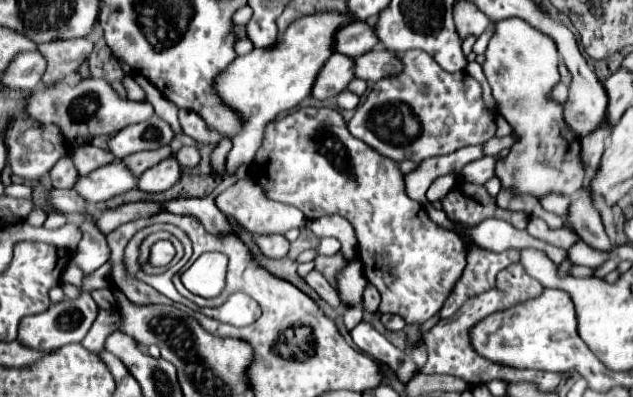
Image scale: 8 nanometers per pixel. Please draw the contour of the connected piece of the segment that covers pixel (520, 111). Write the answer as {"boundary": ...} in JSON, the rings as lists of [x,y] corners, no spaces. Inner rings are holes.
{"boundary":[[[517,17],[495,21],[493,37],[485,51],[483,73],[493,89],[499,113],[517,137],[509,155],[497,159],[495,165],[495,177],[499,177],[501,187],[537,199],[549,193],[577,195],[585,185],[587,167],[581,159],[581,143],[563,119],[563,105],[551,97],[553,87],[561,81],[559,53],[553,39]]]}

